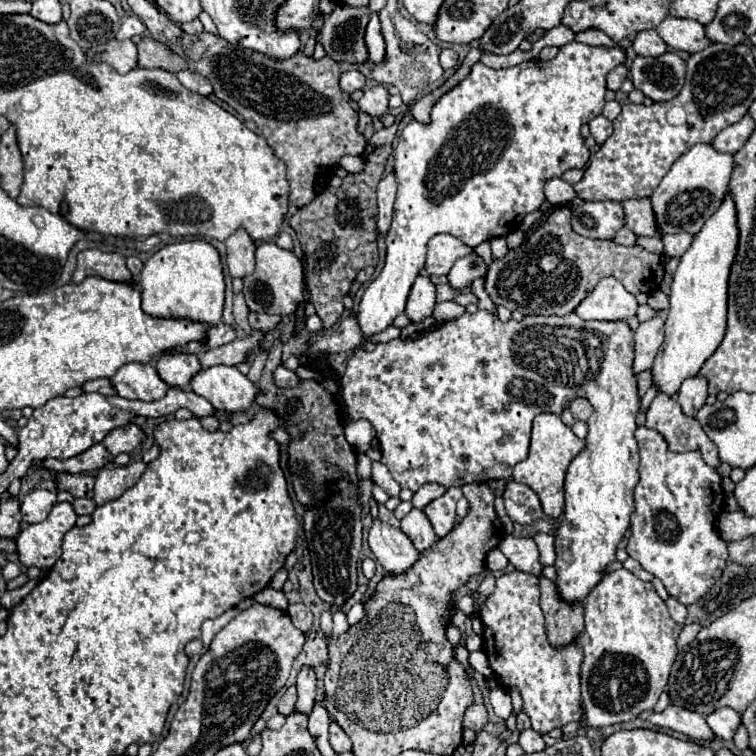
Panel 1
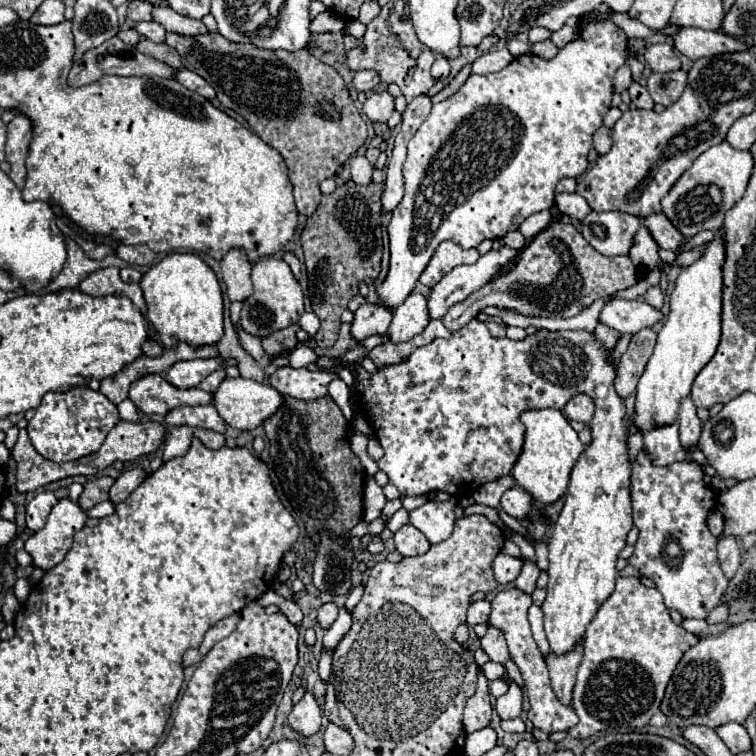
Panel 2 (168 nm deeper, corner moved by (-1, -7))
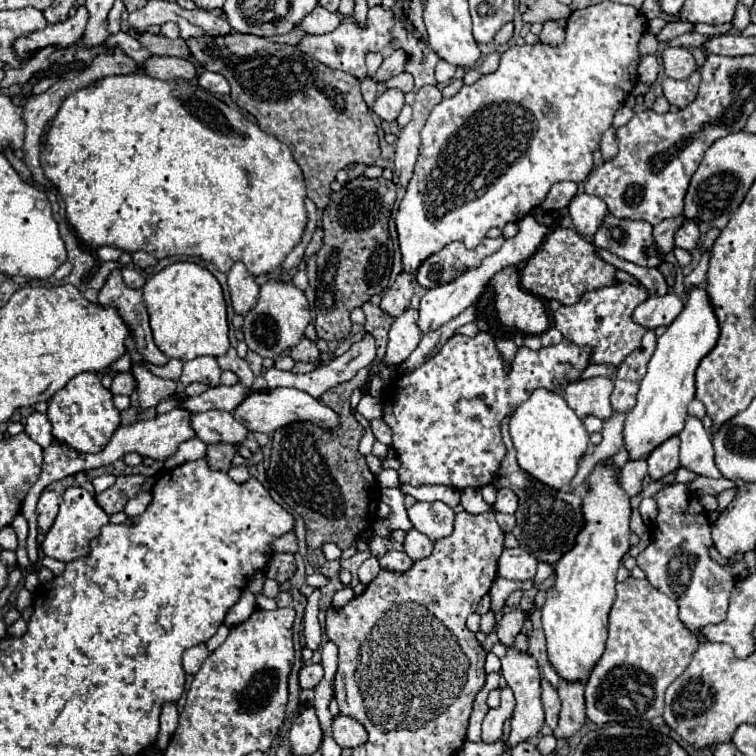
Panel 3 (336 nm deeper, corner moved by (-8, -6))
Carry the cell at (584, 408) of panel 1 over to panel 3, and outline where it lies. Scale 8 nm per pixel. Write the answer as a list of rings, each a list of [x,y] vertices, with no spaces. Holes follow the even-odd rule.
[[[603,376],[581,380],[577,384],[563,388],[563,396],[569,408],[573,408],[579,418],[597,416],[599,420],[607,420],[613,414],[609,402],[611,392],[613,392],[613,382]]]

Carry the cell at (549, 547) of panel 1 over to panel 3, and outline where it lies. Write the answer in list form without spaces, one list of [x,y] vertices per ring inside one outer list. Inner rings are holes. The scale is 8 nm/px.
[[[475,488],[461,492],[461,506],[471,514],[483,514],[487,510],[495,510],[491,504],[485,504],[481,490],[475,490]]]

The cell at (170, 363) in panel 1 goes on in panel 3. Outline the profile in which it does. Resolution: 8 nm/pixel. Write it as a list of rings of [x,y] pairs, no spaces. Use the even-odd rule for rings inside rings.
[[[199,356],[189,362],[185,362],[183,374],[181,374],[181,384],[187,386],[191,382],[203,382],[209,386],[219,386],[219,376],[221,368],[213,356]]]

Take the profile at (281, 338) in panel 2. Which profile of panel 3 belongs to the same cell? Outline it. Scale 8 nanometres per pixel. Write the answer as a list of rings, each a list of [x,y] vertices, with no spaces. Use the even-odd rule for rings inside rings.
[[[303,336],[297,346],[287,350],[287,356],[291,356],[295,362],[319,362],[319,350],[307,336]]]

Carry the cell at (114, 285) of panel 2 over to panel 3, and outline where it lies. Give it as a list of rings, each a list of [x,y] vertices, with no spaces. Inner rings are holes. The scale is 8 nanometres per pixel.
[[[113,270],[105,282],[105,286],[99,290],[99,304],[101,306],[115,306],[121,314],[121,318],[131,326],[133,340],[139,350],[139,354],[157,366],[163,366],[169,362],[169,358],[157,348],[153,342],[153,332],[149,326],[149,314],[143,304],[143,292],[129,288],[123,282],[121,270]]]

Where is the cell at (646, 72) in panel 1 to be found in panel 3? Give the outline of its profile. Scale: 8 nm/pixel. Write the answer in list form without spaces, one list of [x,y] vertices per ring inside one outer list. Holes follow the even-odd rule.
[[[693,72],[687,80],[673,80],[673,78],[665,78],[663,80],[663,94],[669,100],[669,104],[683,108],[689,102],[693,102],[697,88],[699,88],[699,72]]]

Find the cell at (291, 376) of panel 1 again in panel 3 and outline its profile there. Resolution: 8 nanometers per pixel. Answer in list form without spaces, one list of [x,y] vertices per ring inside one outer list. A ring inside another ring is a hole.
[[[367,334],[361,342],[353,344],[343,356],[331,360],[329,364],[315,368],[307,374],[295,374],[285,372],[279,368],[269,368],[265,372],[265,380],[269,388],[279,386],[291,386],[297,390],[307,392],[313,398],[319,398],[323,392],[331,390],[333,386],[351,380],[361,368],[369,366],[375,360],[375,340],[371,334]]]

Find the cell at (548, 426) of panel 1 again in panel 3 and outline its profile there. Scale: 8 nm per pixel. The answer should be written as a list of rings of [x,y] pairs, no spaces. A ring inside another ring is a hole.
[[[535,390],[529,396],[529,400],[515,410],[515,414],[509,420],[509,434],[517,448],[517,462],[521,470],[525,470],[527,474],[531,474],[533,478],[537,478],[539,482],[543,482],[553,490],[561,490],[573,480],[579,462],[589,446],[589,432],[583,428],[583,422],[575,416],[575,412],[567,406],[565,398],[559,392],[549,392],[549,390]]]

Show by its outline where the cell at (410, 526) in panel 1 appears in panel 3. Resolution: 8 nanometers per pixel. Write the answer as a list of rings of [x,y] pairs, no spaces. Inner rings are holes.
[[[411,528],[405,536],[403,550],[411,560],[421,560],[421,558],[427,558],[433,552],[433,542],[425,534],[421,534],[419,530]]]

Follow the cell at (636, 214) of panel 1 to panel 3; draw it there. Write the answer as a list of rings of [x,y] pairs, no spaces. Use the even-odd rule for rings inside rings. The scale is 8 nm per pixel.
[[[683,222],[675,232],[675,246],[683,250],[695,248],[699,242],[699,228],[695,222]]]

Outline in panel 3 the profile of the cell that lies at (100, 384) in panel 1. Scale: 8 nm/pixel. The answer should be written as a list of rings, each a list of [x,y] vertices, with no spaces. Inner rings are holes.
[[[117,372],[117,374],[113,376],[113,384],[111,384],[111,392],[113,392],[113,394],[131,396],[135,388],[137,388],[137,382],[135,382],[133,372]]]

